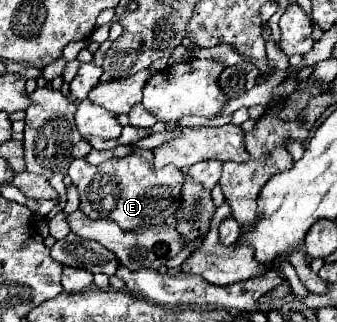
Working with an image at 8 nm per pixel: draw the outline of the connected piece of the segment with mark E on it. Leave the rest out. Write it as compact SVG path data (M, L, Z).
M134 150L130 156L112 158L98 166L90 166L84 158L76 158L68 168L68 176L78 186L80 208L86 216L110 218L124 230L162 226L180 206L180 184L184 182L176 166L156 170L152 164L152 150Z

